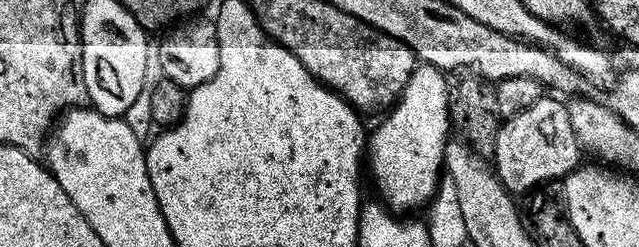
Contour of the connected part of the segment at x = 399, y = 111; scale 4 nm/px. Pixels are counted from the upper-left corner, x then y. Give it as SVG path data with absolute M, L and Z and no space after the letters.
M423 62L417 63L412 71L412 76L396 100L391 105L390 113L376 129L371 129L370 139L366 144L366 168L372 171L372 180L380 191L379 199L393 213L408 214L411 208L423 209L431 201L437 186L442 179L444 167L444 148L447 146L450 133L450 117L448 115L448 90L450 80L447 80L445 73L433 64Z

